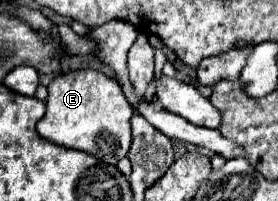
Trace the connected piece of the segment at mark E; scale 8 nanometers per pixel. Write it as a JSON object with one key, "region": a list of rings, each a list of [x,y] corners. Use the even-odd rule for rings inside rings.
{"region":[[[92,68],[60,74],[48,84],[46,106],[48,110],[38,122],[42,138],[64,148],[88,152],[106,164],[118,164],[128,154],[132,106],[114,78]]]}

